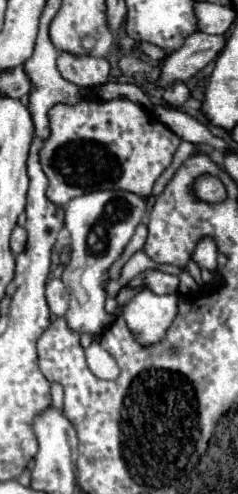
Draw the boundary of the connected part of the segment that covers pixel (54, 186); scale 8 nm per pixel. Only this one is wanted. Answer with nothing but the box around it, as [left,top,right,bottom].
[40,99,180,207]

